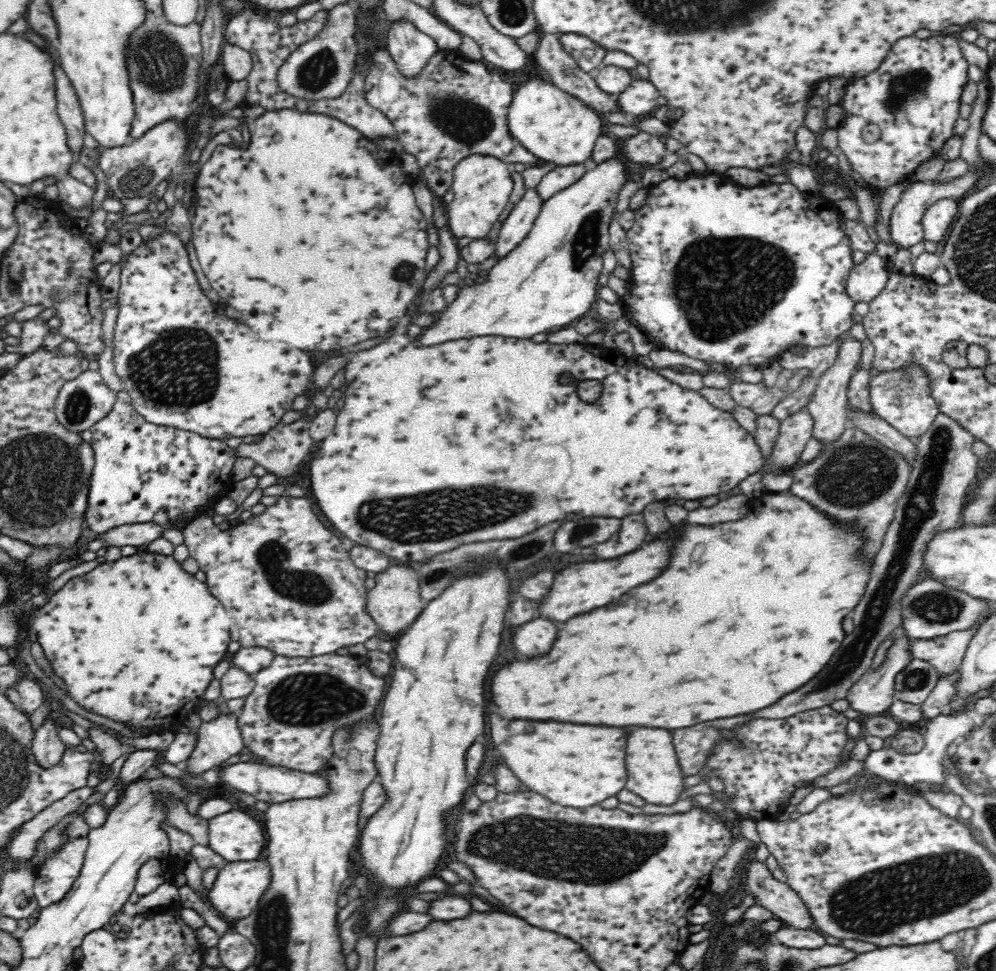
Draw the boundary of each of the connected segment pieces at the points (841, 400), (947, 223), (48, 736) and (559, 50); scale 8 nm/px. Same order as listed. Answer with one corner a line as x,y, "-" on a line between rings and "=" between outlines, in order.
846,337
841,342
838,360
823,374
816,390
807,402
806,409
813,418
812,437
817,439
822,446
840,439
846,428
851,426
848,416
848,385
854,373
854,366
861,360
861,352
860,342
852,339
852,337
=
942,198
934,202
926,209
921,220
924,239
932,240
932,242
944,240
958,212
958,204
952,198
=
52,717
46,718
40,726
40,730
33,737
30,749
38,766
44,769
56,766
62,760
67,748
59,738
58,726
52,721
=
546,33
542,37
540,46
538,46
533,55
535,56
537,64
540,64
539,68
548,72
548,76
550,76
552,83
558,85
558,88
565,90
568,94
580,99
596,113
605,116
609,113
622,113
626,115
626,113
620,109
620,103
618,103
617,97
604,92
595,81
594,75
592,73
584,72
578,66
578,63
575,62
574,57
564,51
562,43
560,43
560,35
556,33

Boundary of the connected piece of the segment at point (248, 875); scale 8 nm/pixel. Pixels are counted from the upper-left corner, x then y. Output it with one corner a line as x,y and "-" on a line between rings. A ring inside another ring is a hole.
249,860
249,861
236,861
226,863
224,868
221,868
212,884
212,887
206,890
206,903
211,909
216,910
216,914
223,918
227,923
232,925
237,920
247,919
252,915
254,909
258,906
262,894
270,884
270,865
263,860

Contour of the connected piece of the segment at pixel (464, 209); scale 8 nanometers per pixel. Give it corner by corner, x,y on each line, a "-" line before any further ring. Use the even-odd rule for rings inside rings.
472,154
463,158
453,170
451,191
454,200
447,204
447,225
456,239
482,239
500,222
500,216
508,204
514,179
512,165
496,156

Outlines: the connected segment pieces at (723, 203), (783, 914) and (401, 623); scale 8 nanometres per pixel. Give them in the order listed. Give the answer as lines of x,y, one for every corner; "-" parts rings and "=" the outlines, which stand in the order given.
717,173
692,174
686,179
668,178
649,188
648,198
638,210
634,211
635,223
628,230
626,239
630,250
631,286
621,297
624,314
629,321
645,330
656,347
672,352
686,354
696,360
720,363
726,367
754,365
764,368
778,356
796,345
818,347
830,344
836,336
846,333
852,326
852,312
855,302
846,292
846,282
850,270
855,265
852,259
853,248
842,231
841,216
834,202
819,194
802,192
792,183
768,183
755,187
743,187
730,182
=
752,861
748,870
748,880
746,880
746,892
754,894
756,903
764,908
770,910
770,912
779,916
782,922
791,925
798,929
818,929
814,926
814,919
808,910
806,904
802,900
802,897
792,888
788,883
782,883
776,880
772,873
768,871
768,868
764,863
758,861
=
389,566
375,577
376,586
367,593
366,610
378,629
390,638
405,631
424,610
427,602
421,598
419,578
408,566

